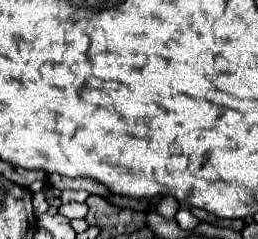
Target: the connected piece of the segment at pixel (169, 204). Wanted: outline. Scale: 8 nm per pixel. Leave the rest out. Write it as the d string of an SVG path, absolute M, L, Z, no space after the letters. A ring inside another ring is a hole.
M164 197L164 199L160 199L156 211L158 211L162 217L172 219L172 217L176 215L176 211L178 211L178 203L176 203L172 197Z

